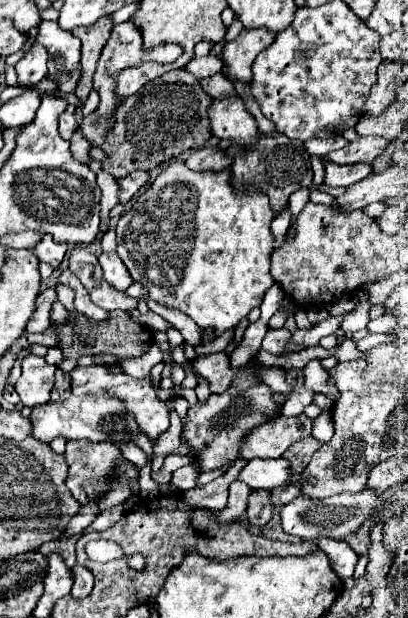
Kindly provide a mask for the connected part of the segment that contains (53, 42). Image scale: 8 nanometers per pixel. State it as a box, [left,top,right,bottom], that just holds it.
[32,20,80,92]

